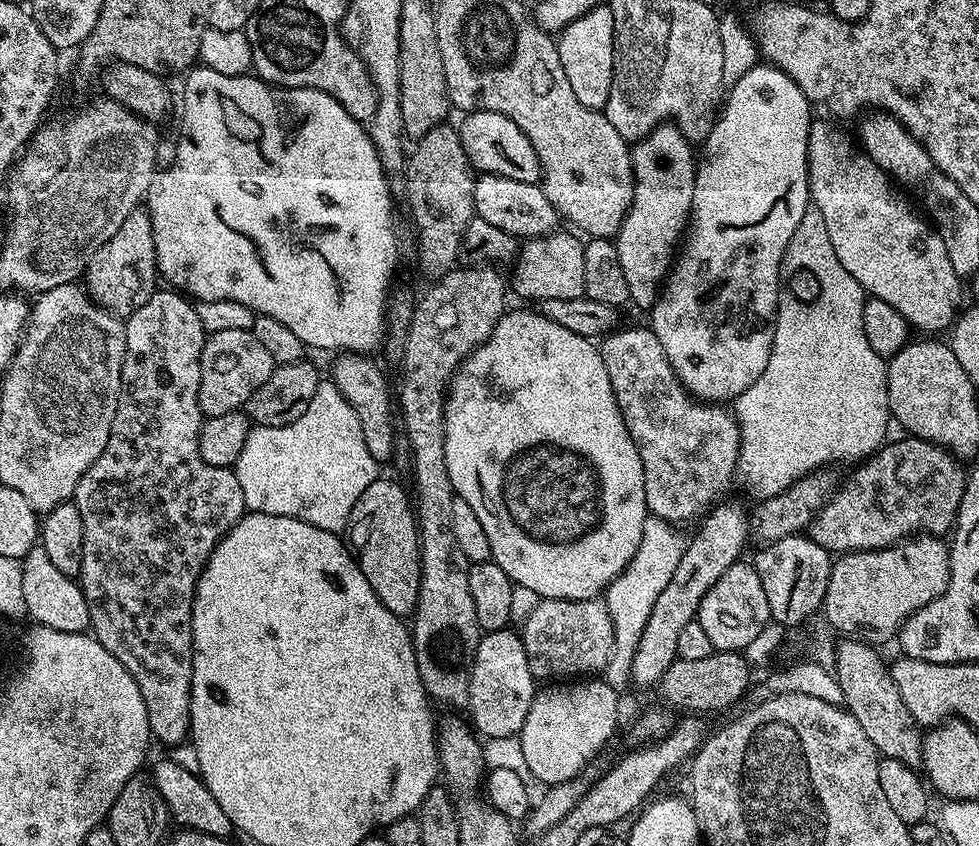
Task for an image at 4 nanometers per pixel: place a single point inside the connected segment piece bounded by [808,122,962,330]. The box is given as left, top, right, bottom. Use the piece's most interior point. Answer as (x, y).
(883, 246)

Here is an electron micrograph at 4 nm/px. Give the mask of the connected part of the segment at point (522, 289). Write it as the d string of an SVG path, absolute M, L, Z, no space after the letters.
M557 230L546 236L533 236L519 245L518 255L511 269L510 288L524 300L539 302L546 298L581 299L586 290L583 271L585 241L571 231Z

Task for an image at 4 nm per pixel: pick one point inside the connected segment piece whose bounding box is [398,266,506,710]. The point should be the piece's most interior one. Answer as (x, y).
(463, 308)

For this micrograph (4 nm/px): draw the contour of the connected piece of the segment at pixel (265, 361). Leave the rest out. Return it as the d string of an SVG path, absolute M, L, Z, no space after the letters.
M220 330L207 337L200 359L198 402L205 417L239 412L278 365L250 330Z

